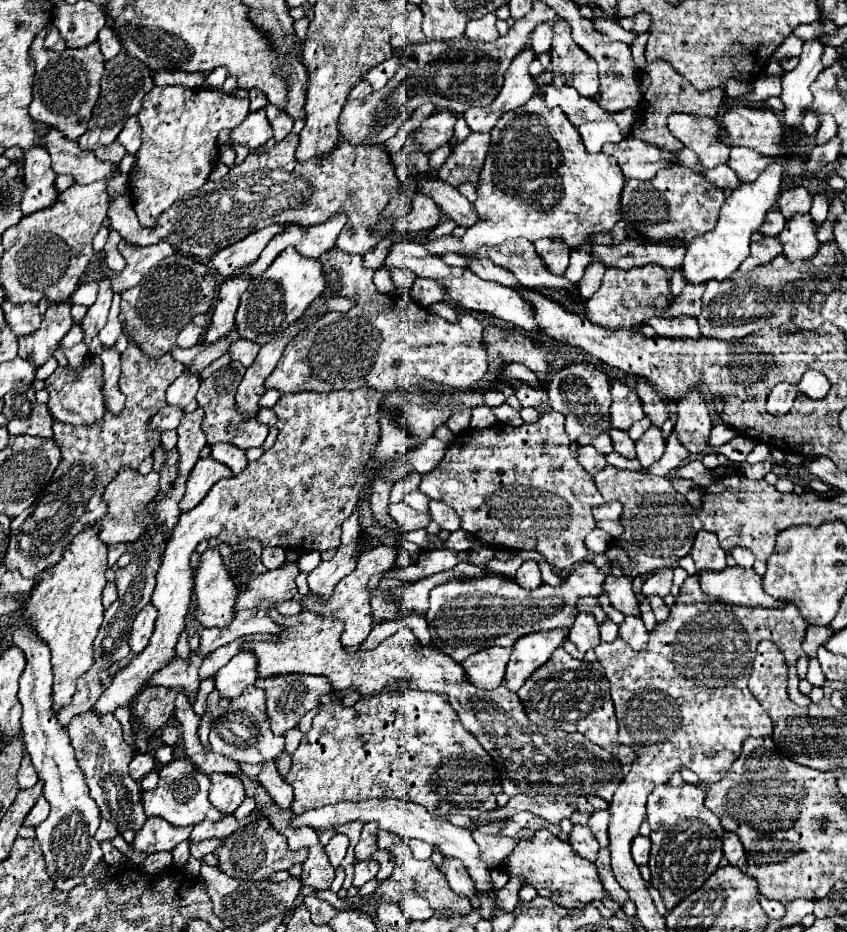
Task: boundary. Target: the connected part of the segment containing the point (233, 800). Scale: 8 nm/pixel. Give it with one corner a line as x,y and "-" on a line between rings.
212,774
210,802
222,812
232,814
244,800
244,786
236,776
230,774

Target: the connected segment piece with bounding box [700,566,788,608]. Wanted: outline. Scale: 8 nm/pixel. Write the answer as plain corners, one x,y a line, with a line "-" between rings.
734,566
722,572
700,572
702,590
712,598
724,600
726,604
760,606
760,608
784,608
788,600
770,598
762,590
762,578
750,568

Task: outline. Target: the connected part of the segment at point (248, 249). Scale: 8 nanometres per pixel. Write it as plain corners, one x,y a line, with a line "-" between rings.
272,224
268,228
262,228
250,236
246,236
242,242
236,242
234,246
226,246
226,250
220,250
210,258
208,262
216,272
220,272
224,278
228,278
234,270
242,266
250,266
250,262
256,262
262,254
262,250
268,246
268,242
284,232
290,224

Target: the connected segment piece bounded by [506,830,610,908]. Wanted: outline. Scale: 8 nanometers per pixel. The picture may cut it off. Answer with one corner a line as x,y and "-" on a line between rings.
548,830
536,832
534,840
522,840
514,848
514,852
506,858
506,872
510,876
524,874
526,884
534,886
538,890
538,896
546,896
564,908
584,908
594,900
610,898
610,894
604,890
598,878
598,870
594,862
586,862
584,858
578,858
570,850
568,842
560,842

